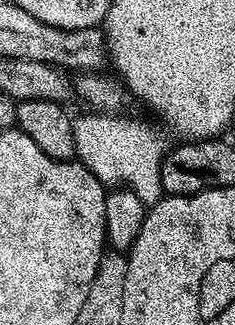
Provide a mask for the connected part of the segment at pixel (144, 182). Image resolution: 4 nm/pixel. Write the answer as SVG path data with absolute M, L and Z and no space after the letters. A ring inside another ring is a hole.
M110 113L86 114L88 117L74 118L73 143L75 157L79 164L86 165L88 171L104 187L123 186L136 193L145 206L150 207L159 200L159 162L165 152L165 145L159 142L155 129L138 121L132 115L112 115Z

